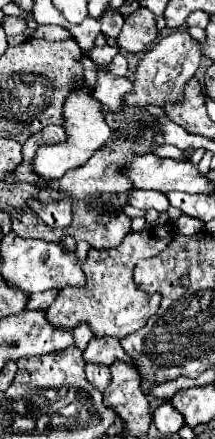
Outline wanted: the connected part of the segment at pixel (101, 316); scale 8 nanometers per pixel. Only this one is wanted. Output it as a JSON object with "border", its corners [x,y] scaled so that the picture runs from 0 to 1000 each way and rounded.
{"border":[[[744,517],[660,531],[595,531],[577,540],[577,554],[540,567],[419,567],[381,604],[381,617],[400,626],[400,654],[391,658],[307,654],[298,663],[270,663],[251,690],[214,708],[223,736],[288,754],[344,754],[372,736],[409,736],[447,768],[540,772],[577,772],[586,763],[660,749],[670,736],[735,708],[744,672],[651,663],[623,649],[614,617],[633,595],[670,588],[670,581],[744,576],[772,563],[781,544],[800,544],[800,522]]]}

